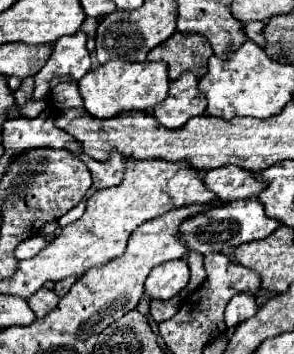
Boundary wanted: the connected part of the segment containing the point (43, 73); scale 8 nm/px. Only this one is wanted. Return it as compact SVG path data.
M79 30L73 36L63 36L55 42L51 58L35 74L33 98L37 98L37 100L45 98L51 90L53 78L68 77L79 81L83 74L89 72L91 58L89 58L89 52L85 48L85 40L87 40L87 34Z

